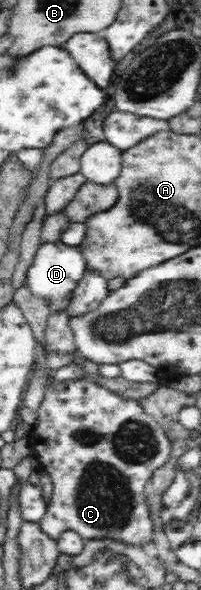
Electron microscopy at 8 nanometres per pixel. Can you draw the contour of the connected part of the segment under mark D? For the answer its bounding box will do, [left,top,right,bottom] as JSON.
[25,240,85,303]

